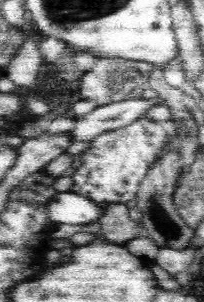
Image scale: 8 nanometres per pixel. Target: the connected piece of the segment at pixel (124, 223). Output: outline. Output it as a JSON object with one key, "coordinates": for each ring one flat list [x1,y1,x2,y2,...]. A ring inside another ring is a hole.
{"coordinates":[[112,203,105,208,104,215,96,222,102,233,101,240,124,245,132,239,146,237,146,231,141,222,136,224,132,221,128,211,126,203]]}

